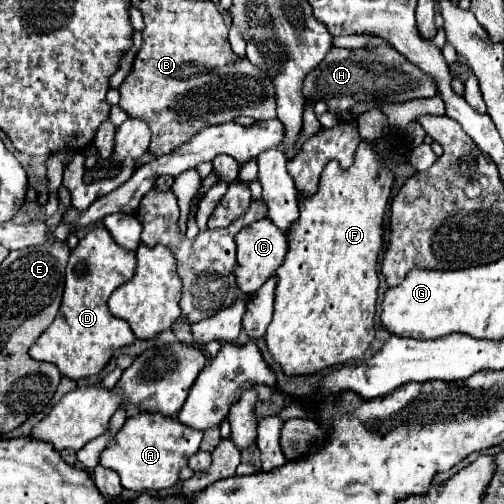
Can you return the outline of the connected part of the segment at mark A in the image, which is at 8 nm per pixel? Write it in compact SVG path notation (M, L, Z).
M155 413L131 415L113 443L105 447L99 463L119 473L121 485L133 491L161 491L179 481L179 471L187 467L191 455L199 451L203 431L183 425L179 419L167 419Z

